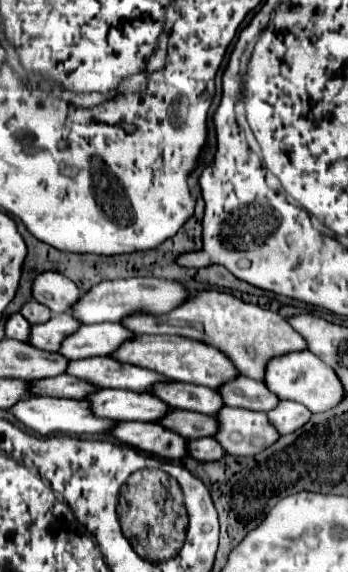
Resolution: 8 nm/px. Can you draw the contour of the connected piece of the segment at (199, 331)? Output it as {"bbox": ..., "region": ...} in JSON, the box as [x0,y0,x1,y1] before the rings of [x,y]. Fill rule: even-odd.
{"bbox":[123,291,307,381],"region":[[[195,291],[193,299],[189,297],[169,315],[133,315],[125,319],[123,325],[141,335],[181,335],[209,343],[227,353],[243,375],[259,381],[263,381],[265,367],[275,355],[307,349],[307,341],[299,337],[297,331],[279,313],[267,311],[253,303],[245,303],[223,291]]]}

